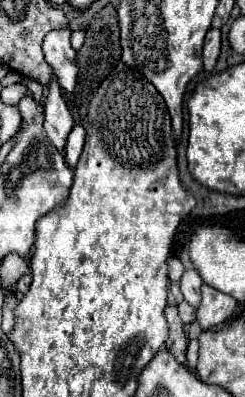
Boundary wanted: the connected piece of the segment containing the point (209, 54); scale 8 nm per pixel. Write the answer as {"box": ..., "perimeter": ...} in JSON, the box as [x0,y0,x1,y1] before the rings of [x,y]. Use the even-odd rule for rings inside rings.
{"box":[203,29,221,71],"perimeter":[[[209,29],[203,45],[203,67],[205,71],[211,71],[219,59],[221,53],[221,31],[219,29]]]}

